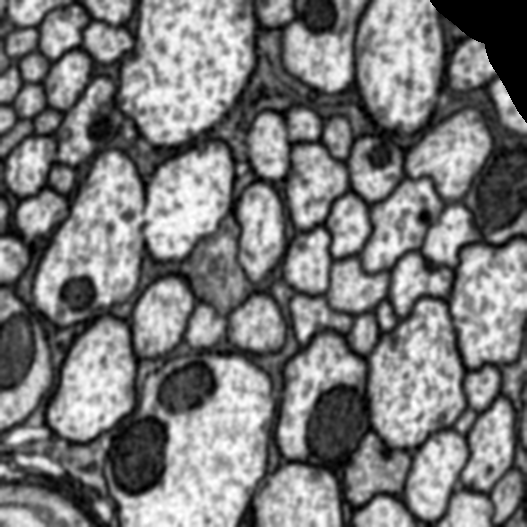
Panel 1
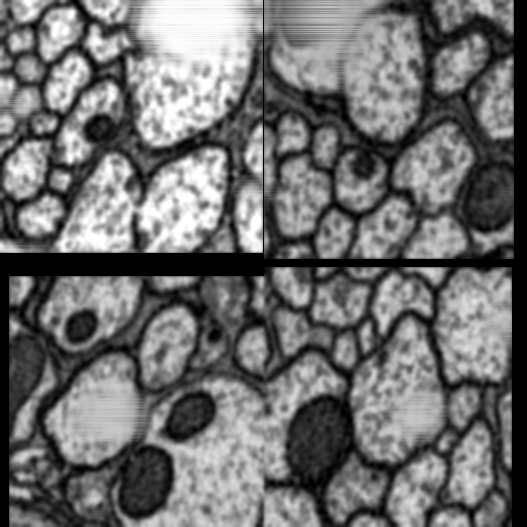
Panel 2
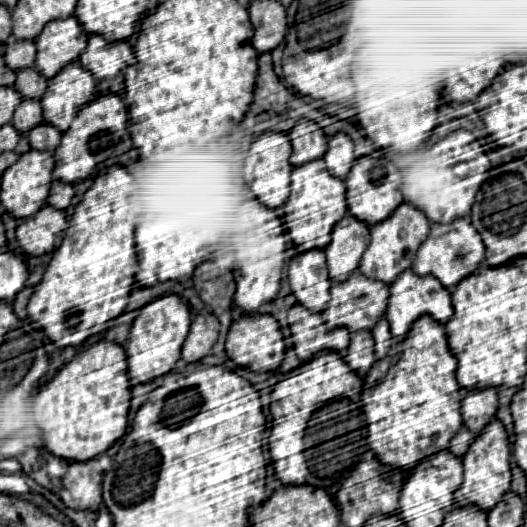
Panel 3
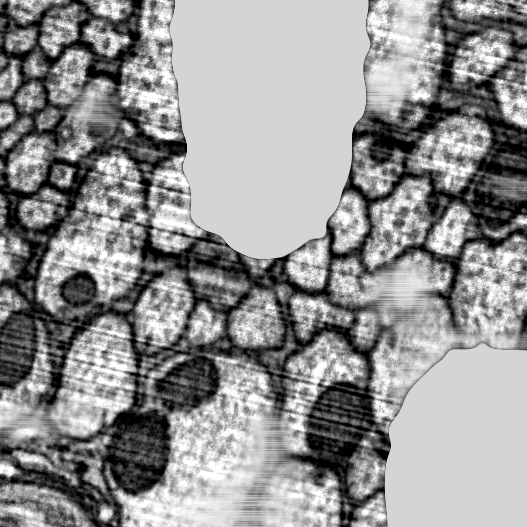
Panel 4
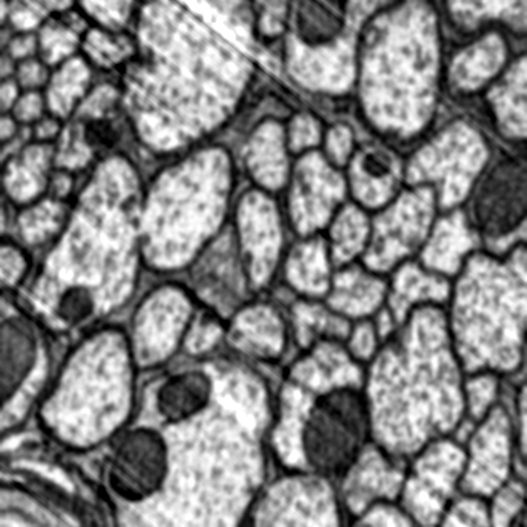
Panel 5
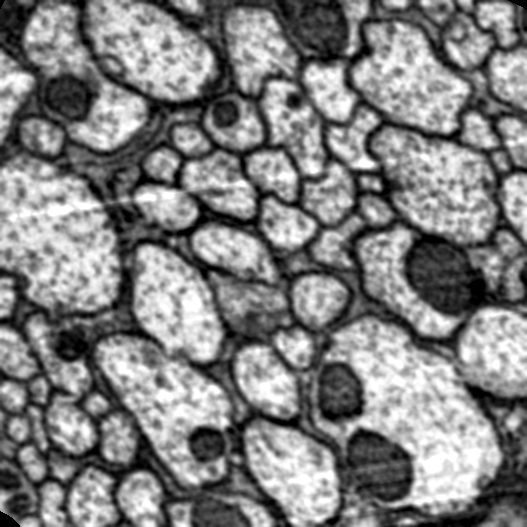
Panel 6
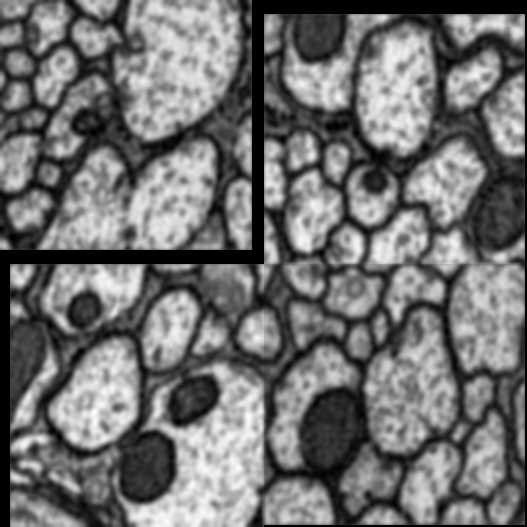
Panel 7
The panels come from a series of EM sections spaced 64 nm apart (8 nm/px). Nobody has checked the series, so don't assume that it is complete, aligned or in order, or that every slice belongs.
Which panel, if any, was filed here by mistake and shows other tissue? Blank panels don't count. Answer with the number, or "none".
none

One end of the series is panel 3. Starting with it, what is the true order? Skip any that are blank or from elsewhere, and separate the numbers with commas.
3, 2, 7, 5, 6, 1, 4

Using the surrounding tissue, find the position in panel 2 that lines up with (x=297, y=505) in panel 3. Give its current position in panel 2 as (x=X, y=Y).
(x=281, y=508)

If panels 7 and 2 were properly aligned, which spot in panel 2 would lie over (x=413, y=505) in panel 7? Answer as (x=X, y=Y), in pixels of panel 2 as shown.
(x=400, y=510)

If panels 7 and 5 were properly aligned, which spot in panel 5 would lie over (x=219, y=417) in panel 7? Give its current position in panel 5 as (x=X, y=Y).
(x=209, y=417)

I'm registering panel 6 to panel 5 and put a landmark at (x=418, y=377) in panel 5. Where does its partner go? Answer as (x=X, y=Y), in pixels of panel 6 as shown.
(x=436, y=180)

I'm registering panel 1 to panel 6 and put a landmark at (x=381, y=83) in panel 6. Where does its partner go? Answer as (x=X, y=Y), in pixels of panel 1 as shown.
(x=478, y=283)

